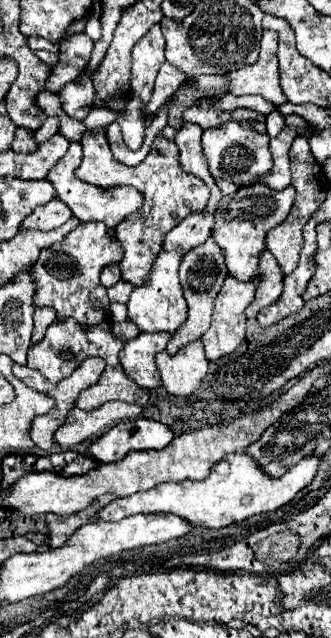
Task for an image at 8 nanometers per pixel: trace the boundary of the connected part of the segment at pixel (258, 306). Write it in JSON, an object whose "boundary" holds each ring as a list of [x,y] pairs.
{"boundary":[[[266,250],[266,252],[262,254],[262,258],[260,258],[260,270],[264,270],[264,274],[256,280],[256,298],[254,298],[254,302],[246,308],[246,316],[248,316],[248,318],[256,318],[256,314],[258,314],[262,308],[274,304],[274,302],[280,298],[282,288],[284,288],[284,286],[282,286],[284,272],[282,272],[282,268],[278,266],[276,258],[274,258],[268,250]]]}

